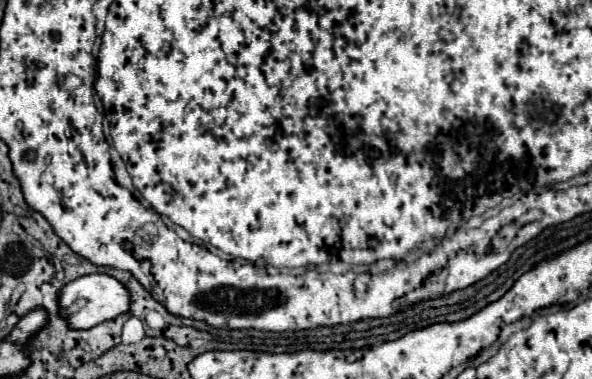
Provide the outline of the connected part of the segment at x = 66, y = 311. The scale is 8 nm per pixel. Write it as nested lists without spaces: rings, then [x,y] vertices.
[[[94,273],[66,283],[58,291],[58,305],[60,305],[60,315],[68,321],[72,329],[90,329],[102,321],[108,321],[118,317],[120,313],[126,313],[130,309],[130,293],[114,277],[106,273]]]

